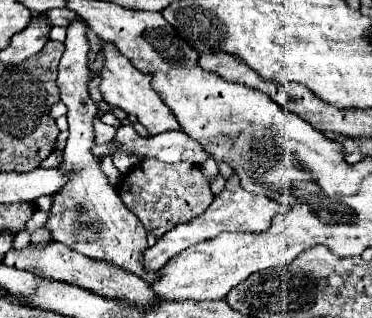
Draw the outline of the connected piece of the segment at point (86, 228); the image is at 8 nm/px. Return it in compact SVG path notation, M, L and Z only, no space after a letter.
M83 18L71 20L67 26L67 40L65 40L65 52L59 64L59 76L57 76L57 86L61 90L61 100L69 108L67 120L69 120L69 138L67 146L63 150L63 162L59 170L67 174L67 184L51 194L51 208L49 208L49 218L45 224L45 230L51 234L55 242L63 242L71 250L91 256L91 258L101 258L101 260L111 260L129 272L141 276L143 280L151 282L157 278L155 272L145 272L141 266L141 252L147 248L147 238L145 238L145 226L133 214L123 200L119 198L117 190L109 182L109 178L101 170L101 160L93 154L95 146L95 128L93 120L99 114L97 104L89 96L89 82L95 76L89 68L89 38L87 38L87 22Z

